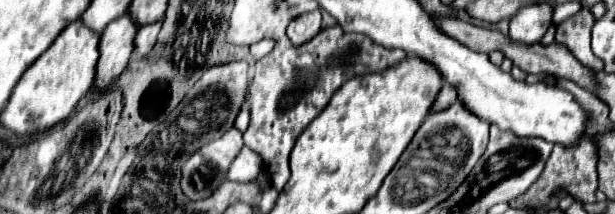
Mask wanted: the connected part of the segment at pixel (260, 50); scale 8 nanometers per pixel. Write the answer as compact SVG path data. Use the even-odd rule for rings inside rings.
M261 40L257 44L251 46L251 54L255 60L261 60L265 55L269 54L275 46L274 40Z

